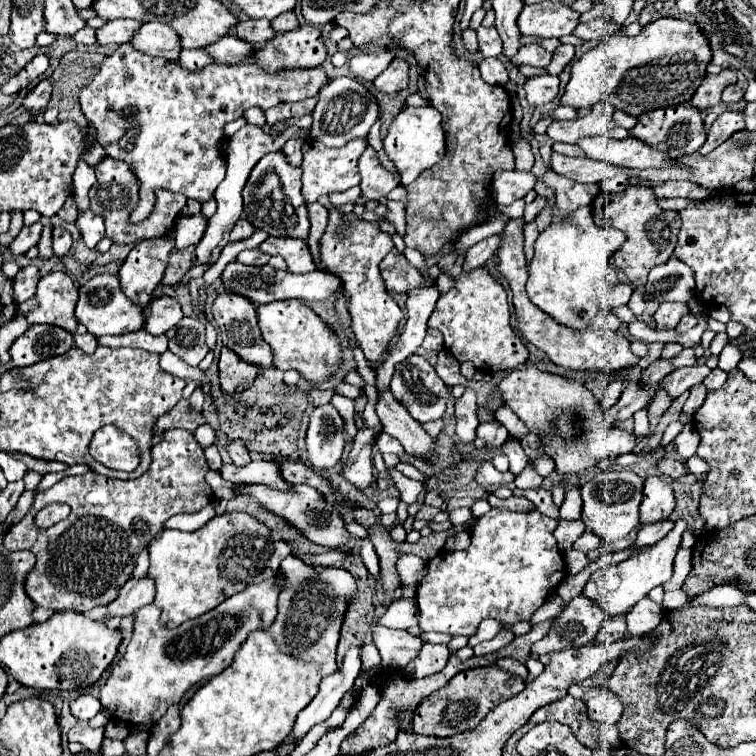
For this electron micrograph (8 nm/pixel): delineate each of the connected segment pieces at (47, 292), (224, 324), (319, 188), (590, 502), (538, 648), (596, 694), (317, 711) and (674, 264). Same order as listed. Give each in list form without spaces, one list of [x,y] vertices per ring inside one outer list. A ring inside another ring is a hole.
[[[48,273],[40,279],[38,283],[38,291],[36,291],[36,299],[40,303],[38,309],[30,311],[26,315],[28,323],[46,323],[46,325],[56,325],[56,327],[62,327],[66,329],[68,333],[76,333],[76,327],[78,327],[78,321],[74,317],[74,305],[76,305],[76,299],[78,299],[78,287],[74,285],[72,277],[68,277],[66,273]]]
[[[222,293],[216,297],[216,301],[212,305],[212,315],[214,315],[214,321],[218,323],[222,343],[228,349],[238,353],[244,361],[258,365],[260,369],[272,367],[272,351],[260,335],[260,327],[258,327],[258,319],[256,319],[256,305],[250,299],[244,299],[242,295],[236,295],[236,293]]]
[[[308,137],[302,145],[302,159],[304,159],[304,173],[302,173],[302,193],[306,201],[316,201],[320,195],[328,195],[330,191],[346,191],[360,183],[358,173],[358,159],[368,147],[368,137],[354,139],[340,149],[332,149],[322,145],[320,141]]]
[[[600,471],[596,477],[586,481],[582,493],[582,521],[588,531],[596,533],[606,543],[624,539],[632,529],[640,525],[640,501],[642,501],[644,479],[632,471]]]
[[[578,595],[568,609],[552,621],[552,629],[546,635],[546,639],[540,639],[532,645],[530,655],[546,655],[564,651],[570,647],[588,645],[594,641],[598,629],[604,623],[604,611],[590,603],[584,595]]]
[[[572,685],[568,693],[588,707],[588,717],[594,719],[600,725],[616,725],[622,715],[622,703],[618,697],[612,697],[610,687],[584,687],[584,685]],[[602,693],[602,697],[600,697]]]
[[[362,645],[350,647],[350,651],[344,655],[342,667],[338,667],[336,673],[322,679],[318,695],[312,699],[312,703],[308,703],[308,707],[304,707],[300,711],[294,731],[288,735],[288,739],[284,743],[302,739],[310,731],[310,727],[314,727],[330,717],[330,713],[338,707],[338,701],[342,699],[342,695],[354,687],[354,679],[360,671],[360,649],[362,649]]]
[[[670,257],[662,267],[654,267],[648,275],[646,297],[664,303],[664,301],[688,301],[694,293],[694,275],[688,265],[680,259]]]

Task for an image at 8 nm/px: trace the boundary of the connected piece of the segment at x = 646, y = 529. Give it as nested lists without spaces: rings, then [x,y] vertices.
[[[664,519],[660,523],[652,523],[652,525],[644,525],[640,531],[638,531],[638,539],[636,539],[636,545],[638,547],[650,547],[652,543],[658,543],[660,539],[664,539],[664,535],[668,535],[674,527],[674,521],[672,519]]]

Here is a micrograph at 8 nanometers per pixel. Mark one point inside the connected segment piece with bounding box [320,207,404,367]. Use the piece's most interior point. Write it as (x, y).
(352, 248)

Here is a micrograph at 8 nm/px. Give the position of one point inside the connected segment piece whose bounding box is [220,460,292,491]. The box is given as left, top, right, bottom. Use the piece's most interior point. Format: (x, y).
(256, 472)

